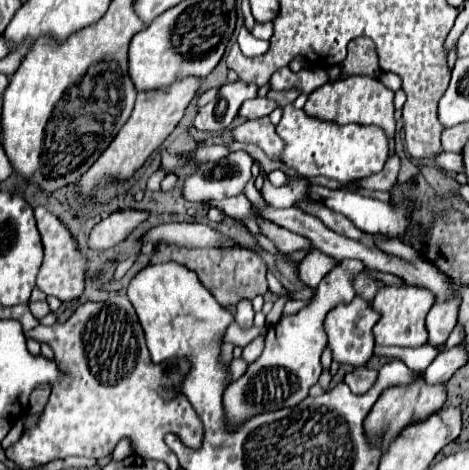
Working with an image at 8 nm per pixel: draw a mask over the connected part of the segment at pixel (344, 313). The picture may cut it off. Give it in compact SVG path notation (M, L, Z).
M354 296L354 300L348 302L348 304L338 304L326 318L328 346L332 348L334 360L340 362L340 364L364 366L372 358L372 348L374 348L372 328L378 320L380 320L380 314L362 296Z

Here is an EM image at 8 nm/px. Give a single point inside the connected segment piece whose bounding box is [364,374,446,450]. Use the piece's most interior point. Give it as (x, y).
(398, 406)

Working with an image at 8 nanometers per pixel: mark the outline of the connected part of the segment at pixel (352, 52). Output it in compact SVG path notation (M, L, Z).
M354 38L348 44L346 62L340 66L344 74L360 74L360 76L378 76L378 54L376 44L370 38Z

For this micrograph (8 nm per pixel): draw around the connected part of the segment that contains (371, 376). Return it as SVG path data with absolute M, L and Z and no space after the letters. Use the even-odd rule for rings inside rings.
M354 368L352 372L346 374L346 384L354 394L364 394L372 388L372 384L376 382L378 372L370 370L370 368Z

